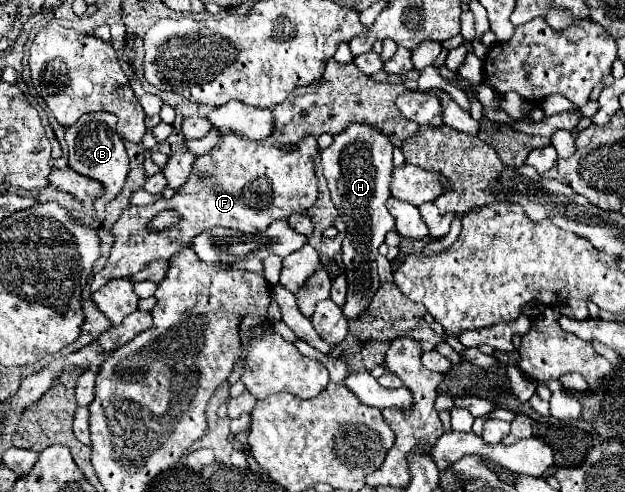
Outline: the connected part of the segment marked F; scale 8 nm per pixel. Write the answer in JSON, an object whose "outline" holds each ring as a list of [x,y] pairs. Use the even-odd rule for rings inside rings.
{"outline":[[[226,135],[222,145],[196,159],[190,181],[170,199],[170,209],[182,213],[182,221],[166,233],[146,233],[146,225],[154,219],[164,205],[157,201],[148,207],[130,205],[122,217],[112,225],[110,233],[114,245],[104,269],[94,275],[90,291],[96,293],[112,279],[126,279],[142,271],[152,259],[168,259],[178,249],[190,245],[190,241],[212,227],[226,227],[242,233],[260,233],[274,219],[290,217],[292,213],[304,213],[314,205],[318,197],[318,177],[314,159],[320,153],[316,137],[308,135],[300,143],[284,151],[272,143],[272,139],[248,141],[238,135]]]}

